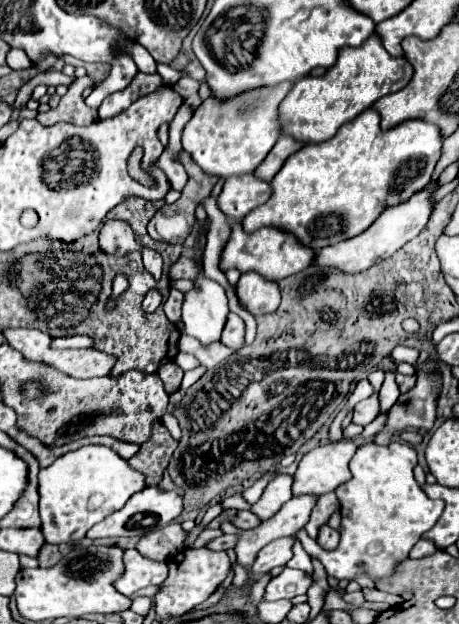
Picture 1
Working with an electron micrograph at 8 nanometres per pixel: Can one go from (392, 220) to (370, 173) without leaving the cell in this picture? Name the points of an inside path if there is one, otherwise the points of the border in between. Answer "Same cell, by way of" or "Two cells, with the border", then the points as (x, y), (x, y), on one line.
Two cells, with the border (367, 231), (379, 219), (380, 214), (387, 207), (395, 207), (396, 204), (404, 203), (412, 197)

